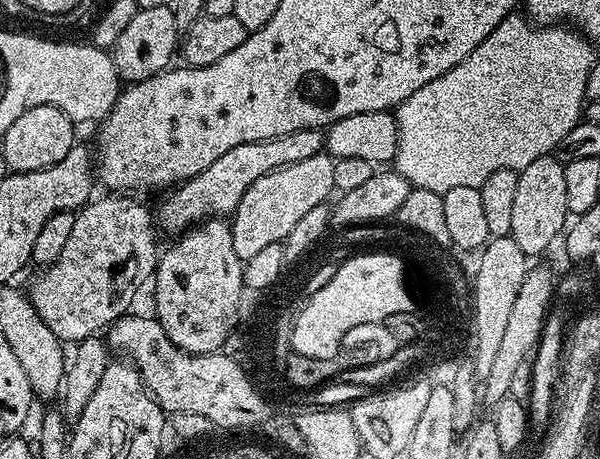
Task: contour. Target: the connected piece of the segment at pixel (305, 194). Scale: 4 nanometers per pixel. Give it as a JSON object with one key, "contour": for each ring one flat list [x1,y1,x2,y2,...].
{"contour":[[323,151,308,159,300,159,300,163,280,167,256,179,256,183,252,183,248,191,244,191,244,199,240,199,229,222,232,248,243,263,252,259,252,255,256,255,263,247,277,241,283,242,292,227,296,226,312,207,327,204,326,196,335,192,334,163,335,158]]}

